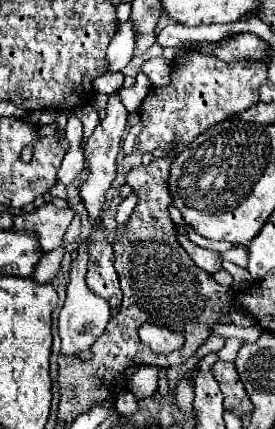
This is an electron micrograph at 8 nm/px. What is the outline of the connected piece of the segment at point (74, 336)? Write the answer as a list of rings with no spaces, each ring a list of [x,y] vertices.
[[[89,239],[79,241],[77,245],[77,259],[73,261],[71,267],[71,283],[67,287],[67,299],[65,305],[59,313],[59,335],[61,335],[61,353],[69,355],[69,357],[77,357],[81,351],[91,349],[91,345],[95,343],[95,339],[105,331],[105,325],[109,323],[111,315],[109,315],[109,303],[97,295],[93,295],[89,291],[89,287],[85,285],[85,273],[87,273],[87,247],[89,247]]]

